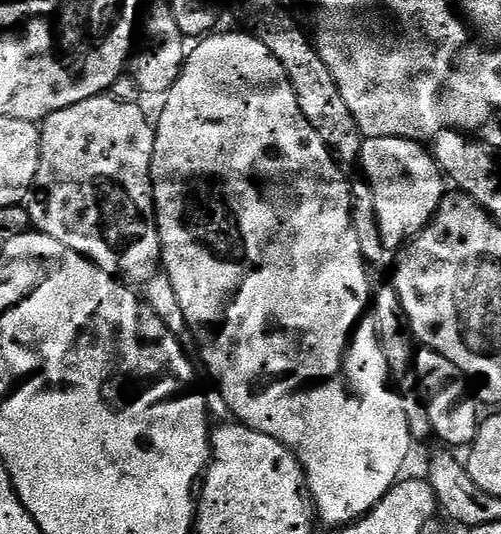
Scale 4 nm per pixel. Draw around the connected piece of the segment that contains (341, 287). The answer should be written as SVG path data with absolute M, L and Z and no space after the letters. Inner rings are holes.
M228 31L225 35L220 35L221 33L209 34L197 42L200 44L193 51L191 48L187 52L184 68L180 70L178 81L172 86L171 91L167 92L166 98L163 100L165 103L164 108L160 111L160 120L157 118L154 123L156 140L154 141L154 157L152 158L152 192L156 202L156 224L160 230L162 267L170 277L170 285L174 285L174 293L178 293L178 301L182 304L182 313L186 313L186 321L190 325L190 329L196 334L196 343L200 346L199 358L204 359L209 373L212 374L211 382L219 386L222 397L226 397L226 405L230 405L233 416L244 426L254 429L258 433L266 433L266 437L274 437L274 441L282 441L282 445L286 445L296 454L298 461L304 467L308 493L312 496L314 511L317 516L352 515L348 517L359 517L367 515L372 510L372 507L378 505L378 501L382 501L384 494L401 478L402 472L400 470L408 463L408 454L412 451L414 440L410 433L410 425L406 425L406 409L402 409L402 397L394 386L391 372L388 371L386 353L380 344L376 324L370 314L370 308L374 303L374 283L368 280L370 268L364 262L362 248L358 243L358 234L355 232L355 225L352 223L354 195L353 192L348 192L348 183L344 180L343 173L340 172L341 164L337 162L333 152L329 151L326 144L324 144L322 137L318 137L314 125L310 125L310 121L306 121L302 109L298 109L298 97L294 93L292 86L288 84L286 69L282 69L278 57L274 57L270 53L270 49L266 49L266 45L262 45L262 41L258 41L251 33L240 31Z

